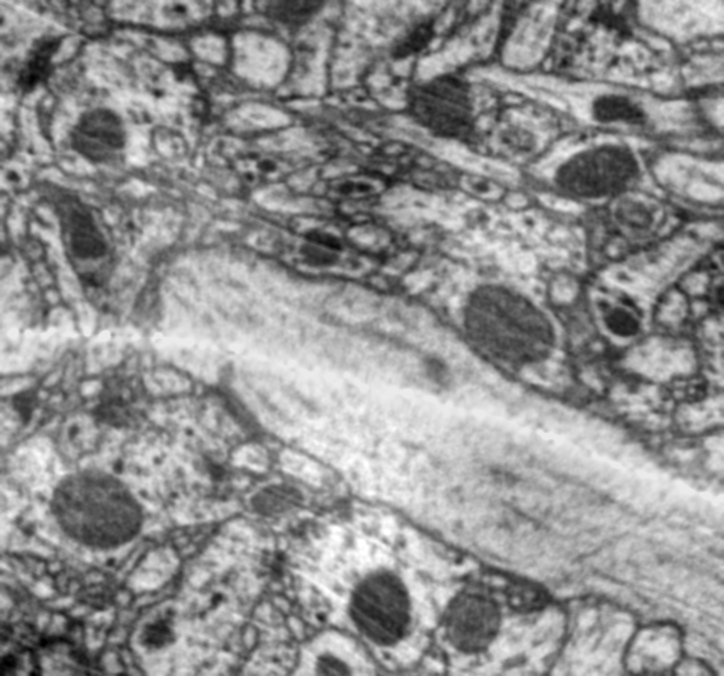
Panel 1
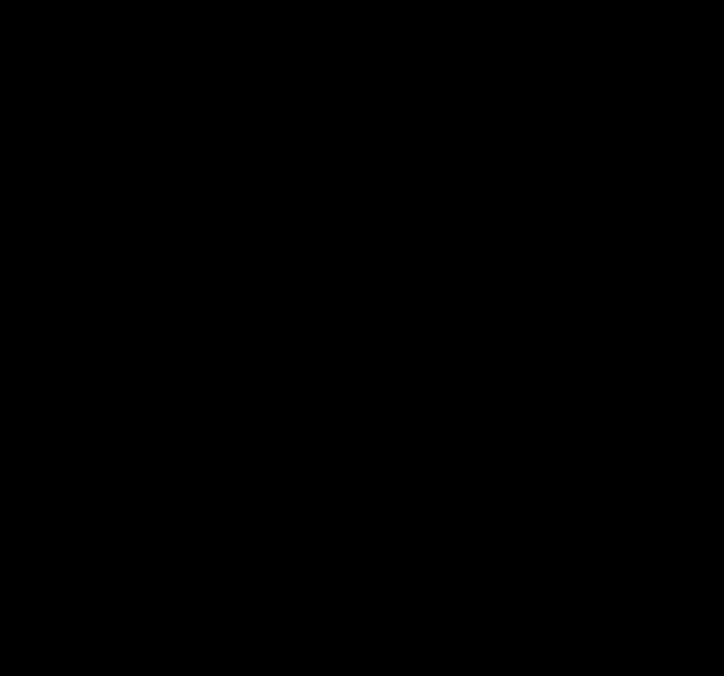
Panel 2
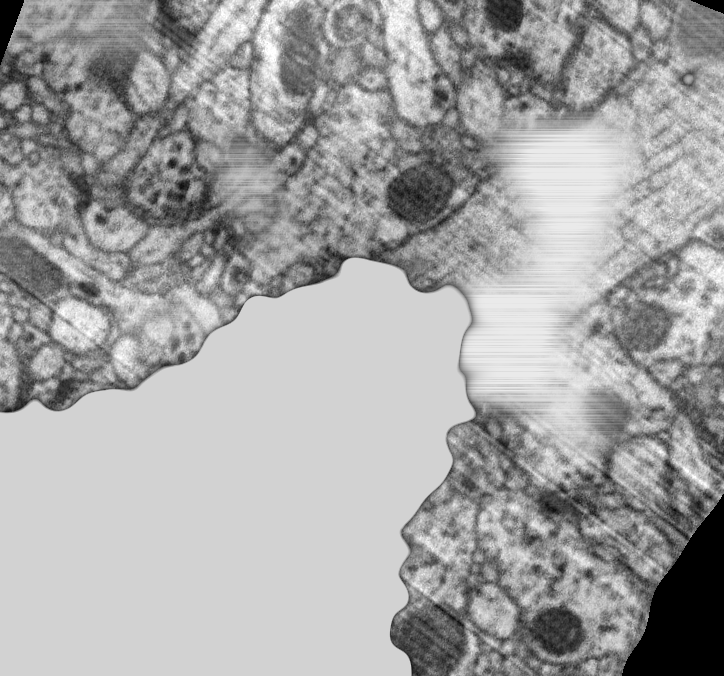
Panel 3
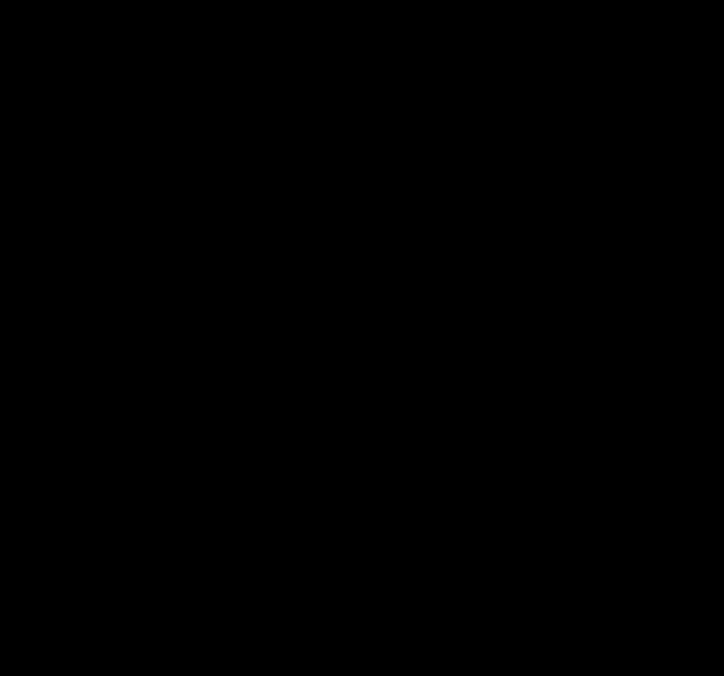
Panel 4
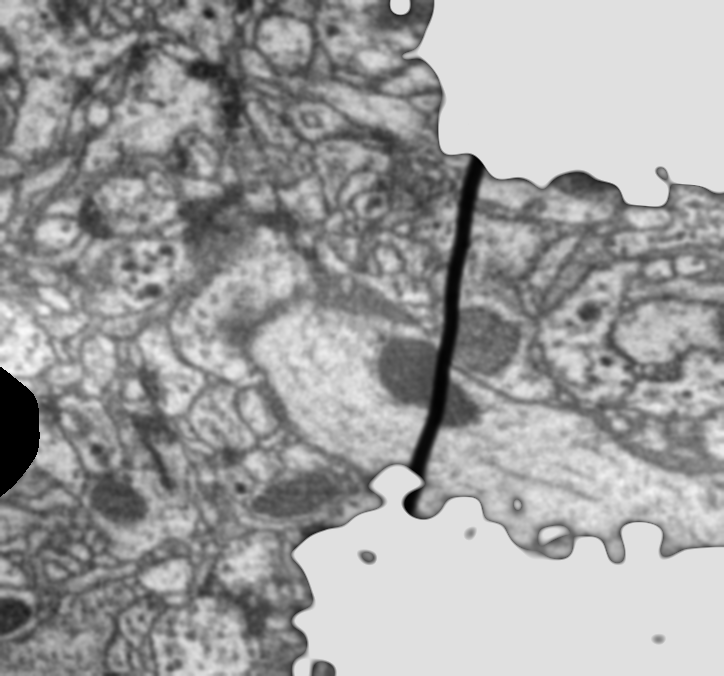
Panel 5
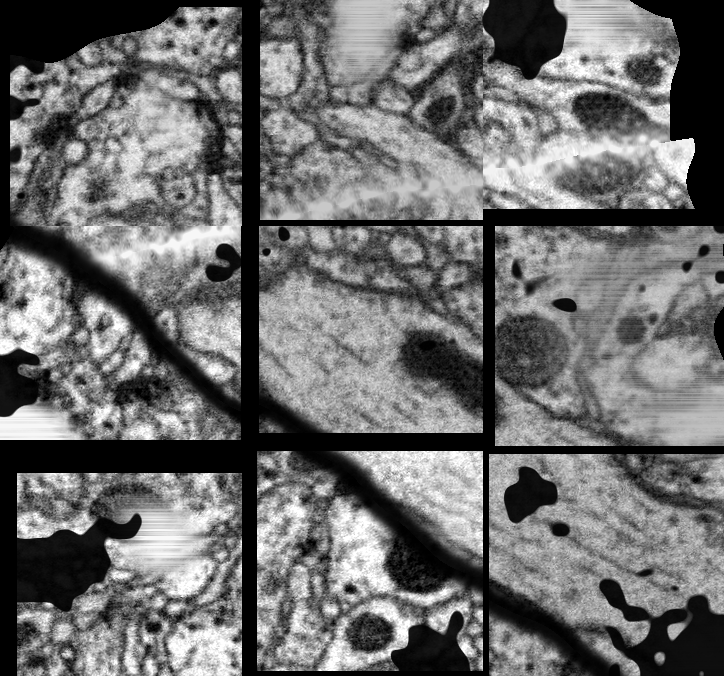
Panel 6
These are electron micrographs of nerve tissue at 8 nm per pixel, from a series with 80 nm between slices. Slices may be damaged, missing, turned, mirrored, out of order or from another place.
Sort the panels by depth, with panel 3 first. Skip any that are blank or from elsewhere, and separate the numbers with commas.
3, 1, 6, 5

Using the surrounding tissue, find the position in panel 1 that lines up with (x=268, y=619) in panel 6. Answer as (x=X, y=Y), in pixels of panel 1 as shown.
(x=235, y=637)

